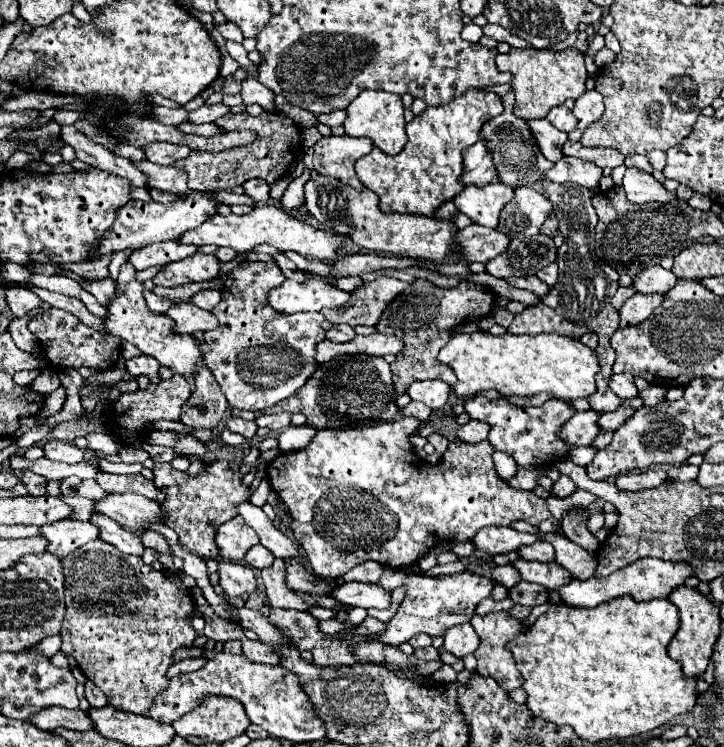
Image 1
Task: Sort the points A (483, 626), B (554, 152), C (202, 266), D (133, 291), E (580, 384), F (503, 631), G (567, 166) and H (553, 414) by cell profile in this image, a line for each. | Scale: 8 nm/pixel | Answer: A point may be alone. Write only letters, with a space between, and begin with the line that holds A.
A F
B
C
D
E
G
H

